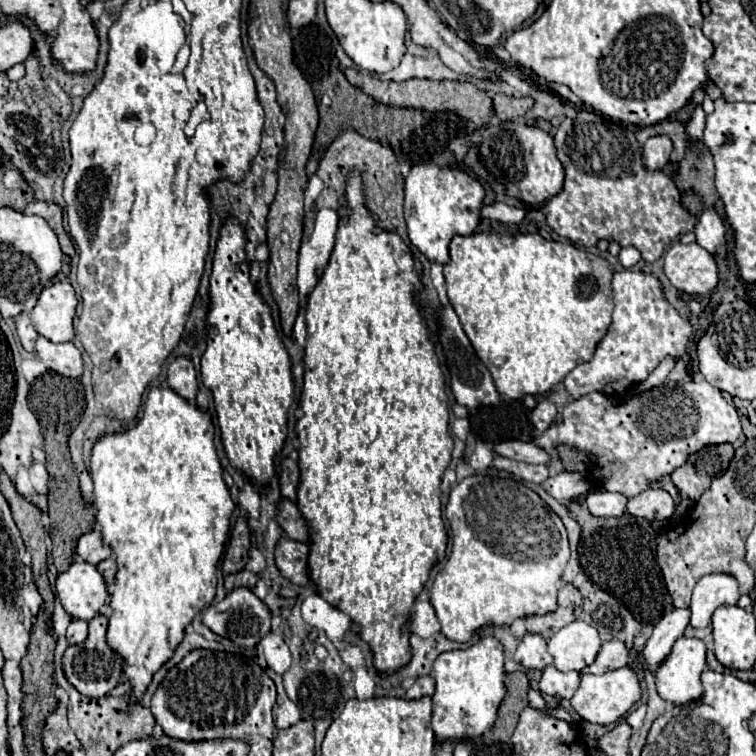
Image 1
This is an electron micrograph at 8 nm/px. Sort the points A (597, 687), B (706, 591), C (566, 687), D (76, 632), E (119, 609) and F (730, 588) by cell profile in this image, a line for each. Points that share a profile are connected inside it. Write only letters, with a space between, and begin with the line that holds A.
A
B F
C
D
E

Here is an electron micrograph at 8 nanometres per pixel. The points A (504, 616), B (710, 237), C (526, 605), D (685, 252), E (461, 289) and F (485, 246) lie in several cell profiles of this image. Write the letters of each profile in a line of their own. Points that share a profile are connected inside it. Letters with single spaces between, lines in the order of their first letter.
A C
B
D
E F

